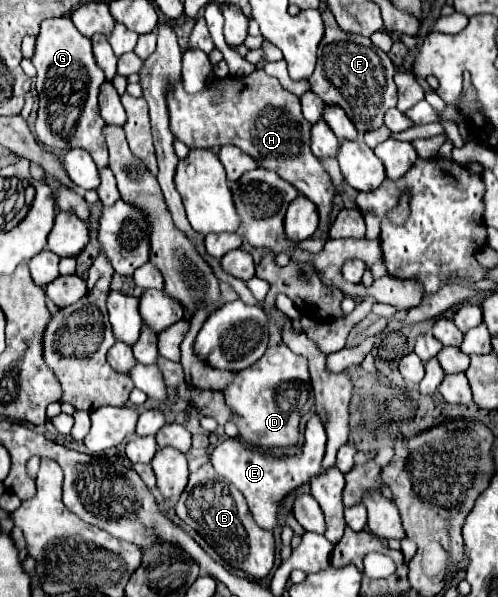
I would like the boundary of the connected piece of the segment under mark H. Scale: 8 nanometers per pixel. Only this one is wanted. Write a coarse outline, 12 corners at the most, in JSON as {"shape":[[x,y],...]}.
{"shape":[[264,70],[212,90],[168,92],[188,148],[232,144],[320,212],[334,184],[310,150],[298,96]]}

